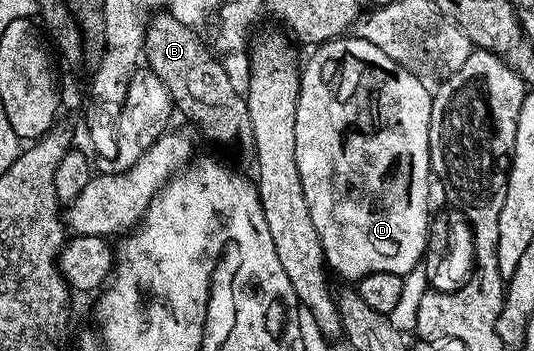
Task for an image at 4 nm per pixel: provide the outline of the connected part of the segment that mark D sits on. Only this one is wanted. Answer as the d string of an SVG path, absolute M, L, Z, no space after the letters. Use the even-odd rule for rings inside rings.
M340 35L333 41L324 41L322 46L314 50L315 57L311 57L301 69L299 78L299 106L297 107L297 123L295 124L295 150L299 160L299 174L301 187L307 192L309 215L315 217L315 226L323 239L323 259L330 268L348 277L348 282L358 282L365 273L397 273L406 275L412 266L420 264L419 249L426 250L427 245L427 216L429 210L426 197L427 165L429 169L429 142L427 139L427 123L429 120L429 93L419 89L421 82L405 67L398 65L381 47L373 47L362 35Z

